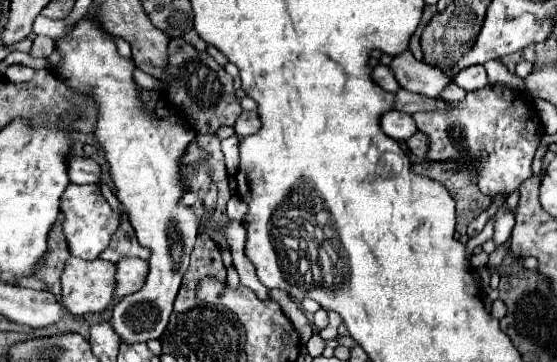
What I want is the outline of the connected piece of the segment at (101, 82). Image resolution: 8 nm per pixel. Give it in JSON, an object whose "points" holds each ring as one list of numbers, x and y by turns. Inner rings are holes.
{"points":[[88,17,80,19,68,37,56,41,56,49,64,55,58,73,66,77,66,85,80,93,90,93,98,103,100,113,96,135,102,145,100,149,110,163,118,201,124,205,140,245,152,249,150,271,144,287,114,305,112,327,128,345,160,339,174,309,174,297,188,269,190,251,198,235,196,215,190,207,178,203,182,197,178,159,184,153,184,147,196,137,196,131,186,127,188,123,176,115,160,119,156,113,146,113,142,109,132,79,134,63,120,57,114,41,88,21],[88,85,92,89,88,89]]}

